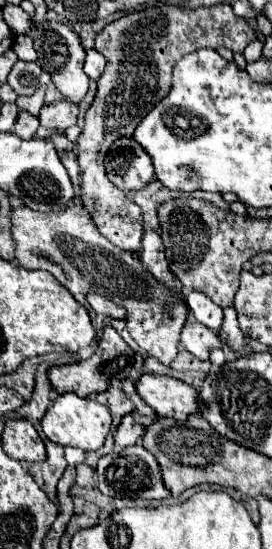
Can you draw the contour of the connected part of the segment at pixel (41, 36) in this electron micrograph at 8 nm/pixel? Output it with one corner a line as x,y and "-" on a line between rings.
44,22
36,28
34,32
34,48
38,52
38,62
40,68
44,72
48,72
52,76
54,86
58,88
58,92
74,104
80,104
80,100
86,96
88,92
88,76
82,70
84,64
84,48
80,46
80,38
78,34
74,34
68,26
58,24
58,22

